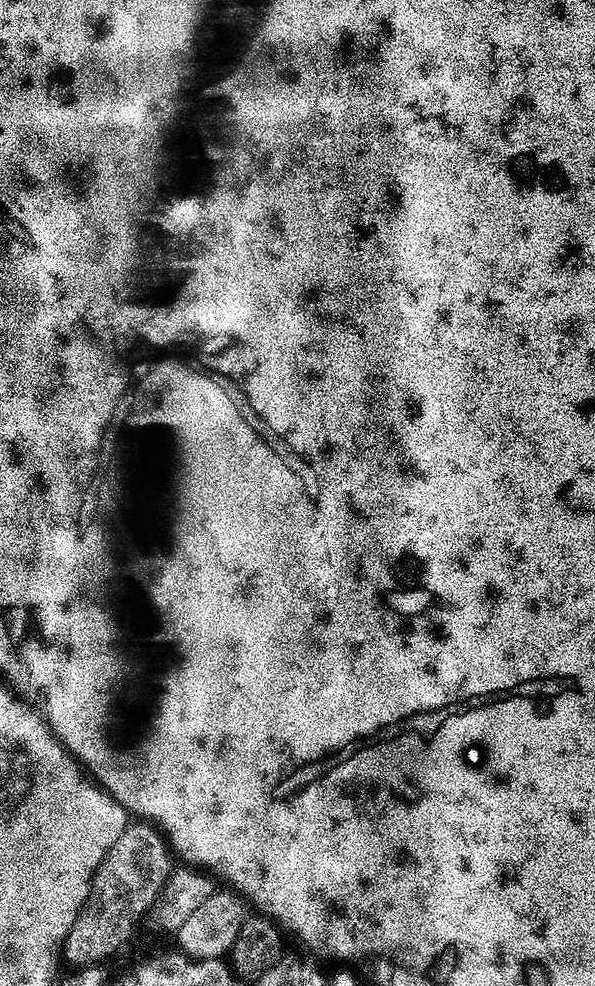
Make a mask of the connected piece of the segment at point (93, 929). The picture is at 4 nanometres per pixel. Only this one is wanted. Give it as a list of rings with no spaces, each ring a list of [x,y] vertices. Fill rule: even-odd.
[[[132,822],[129,828],[117,831],[114,844],[104,850],[104,857],[92,879],[88,900],[82,906],[74,926],[70,926],[70,934],[62,945],[63,963],[72,965],[73,969],[90,968],[103,965],[128,939],[136,928],[136,923],[147,917],[153,902],[160,897],[164,890],[164,883],[168,880],[166,870],[173,870],[174,856],[168,847],[159,828],[147,822]]]

